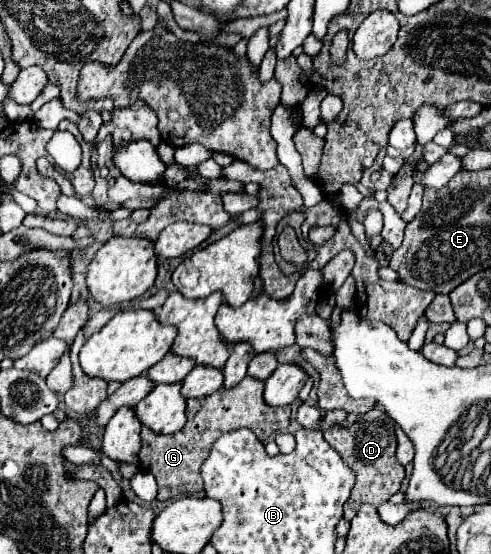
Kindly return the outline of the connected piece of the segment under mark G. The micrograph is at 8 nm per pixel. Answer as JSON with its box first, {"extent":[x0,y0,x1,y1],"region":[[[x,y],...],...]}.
{"extent":[139,377,291,501],"region":[[[245,377],[239,385],[235,385],[229,391],[217,391],[203,399],[189,399],[187,401],[187,425],[183,431],[173,435],[155,435],[149,431],[149,427],[141,429],[141,453],[139,453],[139,465],[143,471],[153,473],[159,485],[157,501],[169,501],[181,495],[189,495],[203,489],[199,467],[205,461],[205,455],[209,455],[209,447],[227,431],[235,431],[241,427],[249,427],[257,433],[261,441],[267,441],[267,437],[283,431],[289,427],[291,409],[289,407],[269,407],[263,403],[263,381]]]}

